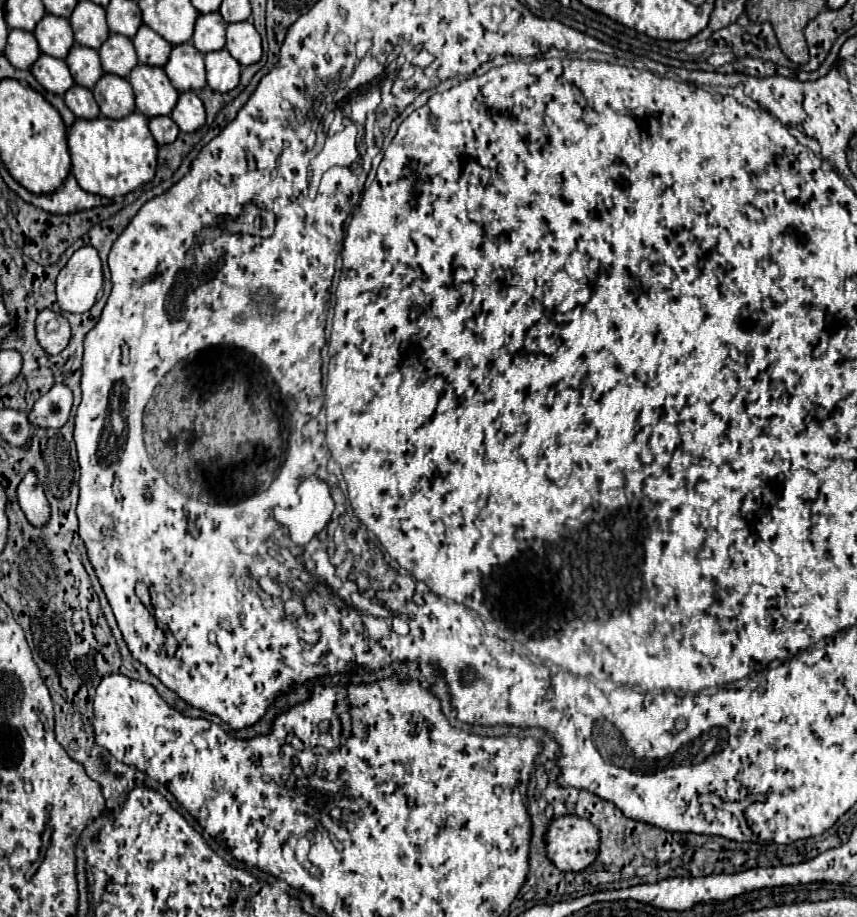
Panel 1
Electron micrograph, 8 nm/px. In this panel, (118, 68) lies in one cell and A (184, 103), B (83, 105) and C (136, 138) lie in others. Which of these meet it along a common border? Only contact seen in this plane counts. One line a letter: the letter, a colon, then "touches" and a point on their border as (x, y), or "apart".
A: apart
B: apart
C: apart

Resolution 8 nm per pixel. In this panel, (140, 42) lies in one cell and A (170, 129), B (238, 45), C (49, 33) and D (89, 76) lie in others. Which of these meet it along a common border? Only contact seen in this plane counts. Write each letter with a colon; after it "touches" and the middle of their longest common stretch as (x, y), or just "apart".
A: apart
B: apart
C: apart
D: apart

